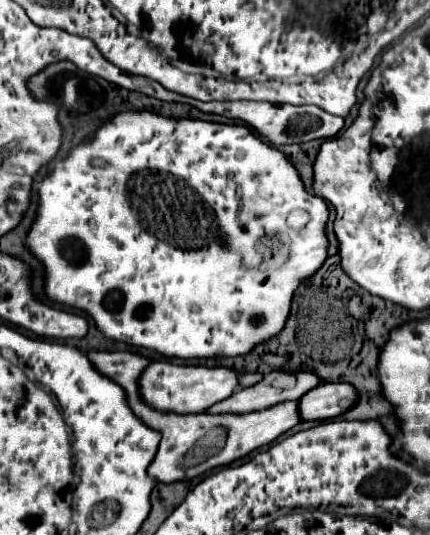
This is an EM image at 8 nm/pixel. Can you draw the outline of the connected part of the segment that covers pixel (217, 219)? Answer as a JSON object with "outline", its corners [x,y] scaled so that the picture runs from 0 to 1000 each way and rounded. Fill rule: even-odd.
{"outline":[[[277,211],[258,219],[202,271],[174,275],[105,338],[91,342],[91,394],[63,439],[63,462],[95,480],[105,495],[105,544],[114,559],[184,574],[216,593],[230,619],[253,634],[342,649],[388,667],[547,667],[579,660],[598,641],[644,626],[672,589],[672,566],[691,533],[723,518],[760,480],[756,417],[765,409],[760,379],[709,357],[705,338],[663,290],[593,256],[565,234],[514,234],[458,222],[388,222],[360,211]]]}

